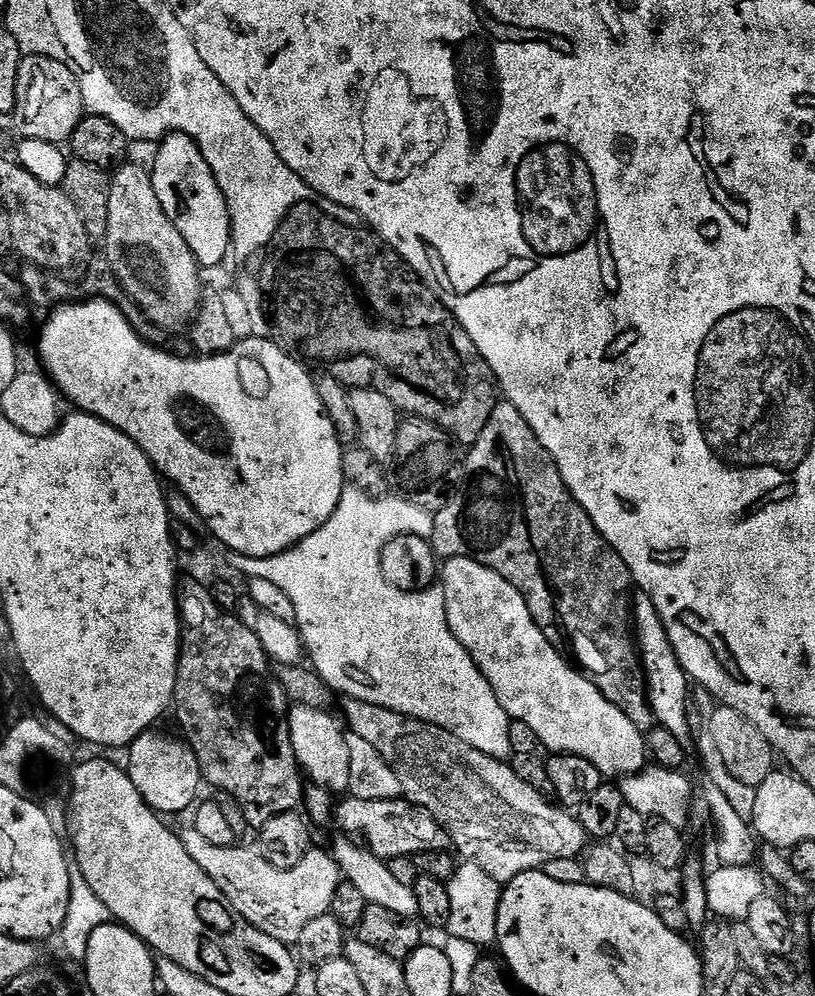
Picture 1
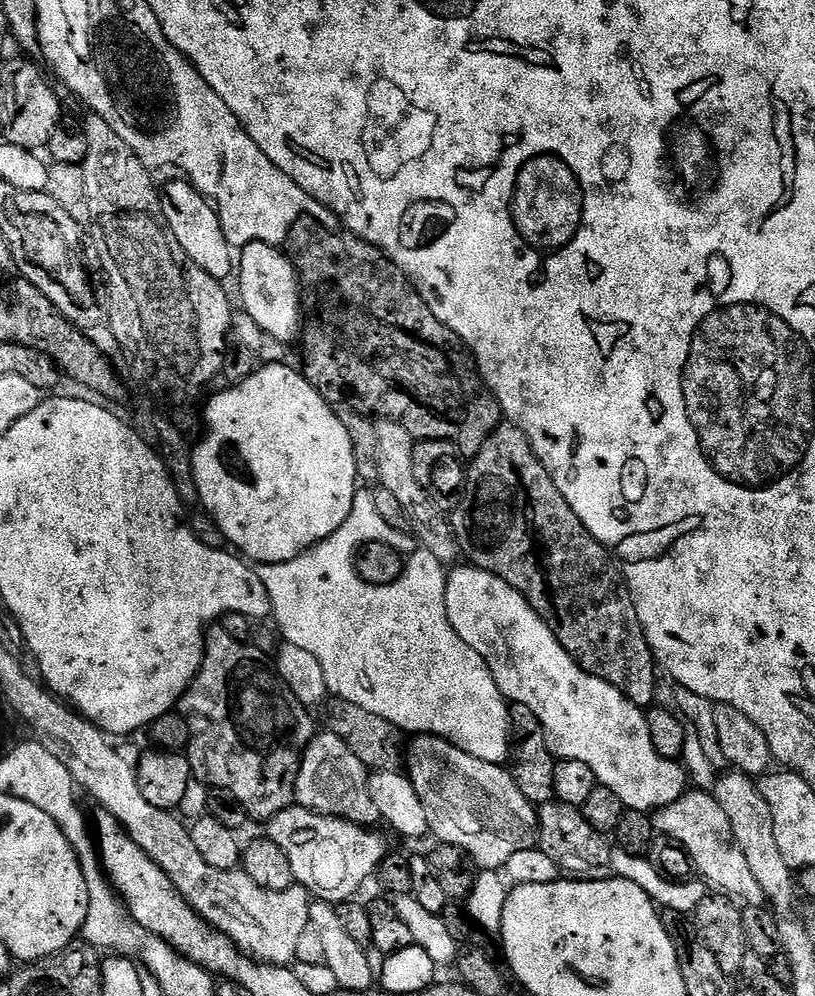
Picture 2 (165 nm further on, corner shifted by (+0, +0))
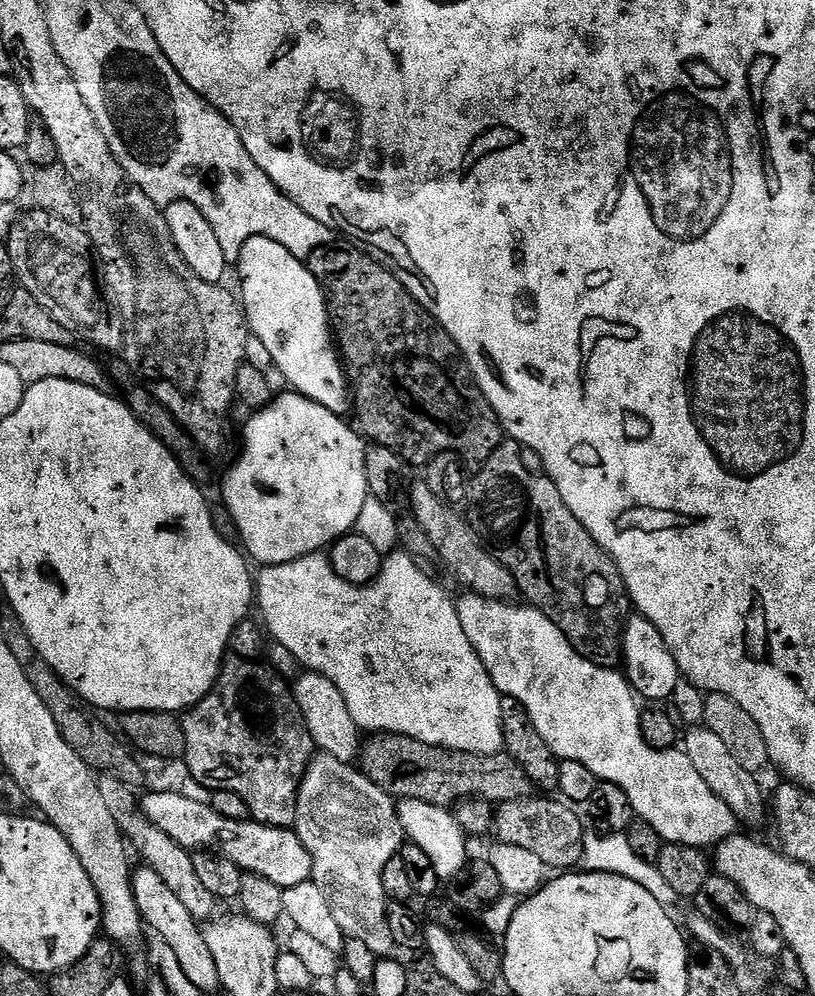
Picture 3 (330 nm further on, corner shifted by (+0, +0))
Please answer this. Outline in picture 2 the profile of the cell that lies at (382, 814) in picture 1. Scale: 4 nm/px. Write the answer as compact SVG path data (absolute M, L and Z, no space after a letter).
M299 806L282 810L267 821L267 839L280 847L290 861L292 879L317 901L333 906L351 901L368 879L375 877L390 845L371 827L337 816L323 816Z

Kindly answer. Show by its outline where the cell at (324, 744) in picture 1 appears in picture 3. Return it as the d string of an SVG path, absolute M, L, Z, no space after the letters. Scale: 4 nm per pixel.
M325 752L313 755L298 790L294 831L302 846L306 846L312 855L311 883L318 885L322 894L326 894L326 902L330 902L330 910L345 937L370 946L378 958L391 957L395 953L392 951L398 948L388 925L390 901L386 890L382 890L382 870L386 870L386 862L397 856L406 843L404 827L400 825L396 813L397 807L397 801L374 786L374 782L370 782L359 767L338 762L338 758Z

